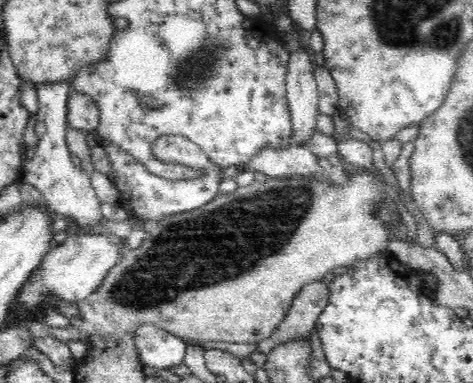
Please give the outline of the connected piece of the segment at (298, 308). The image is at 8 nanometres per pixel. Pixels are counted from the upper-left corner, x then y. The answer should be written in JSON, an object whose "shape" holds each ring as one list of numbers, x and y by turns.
{"shape":[[320,281,304,285,292,299,284,319,278,323,270,337,257,343,257,349,261,353,270,354,284,343,309,339,317,317,328,304,328,293,328,285]]}

